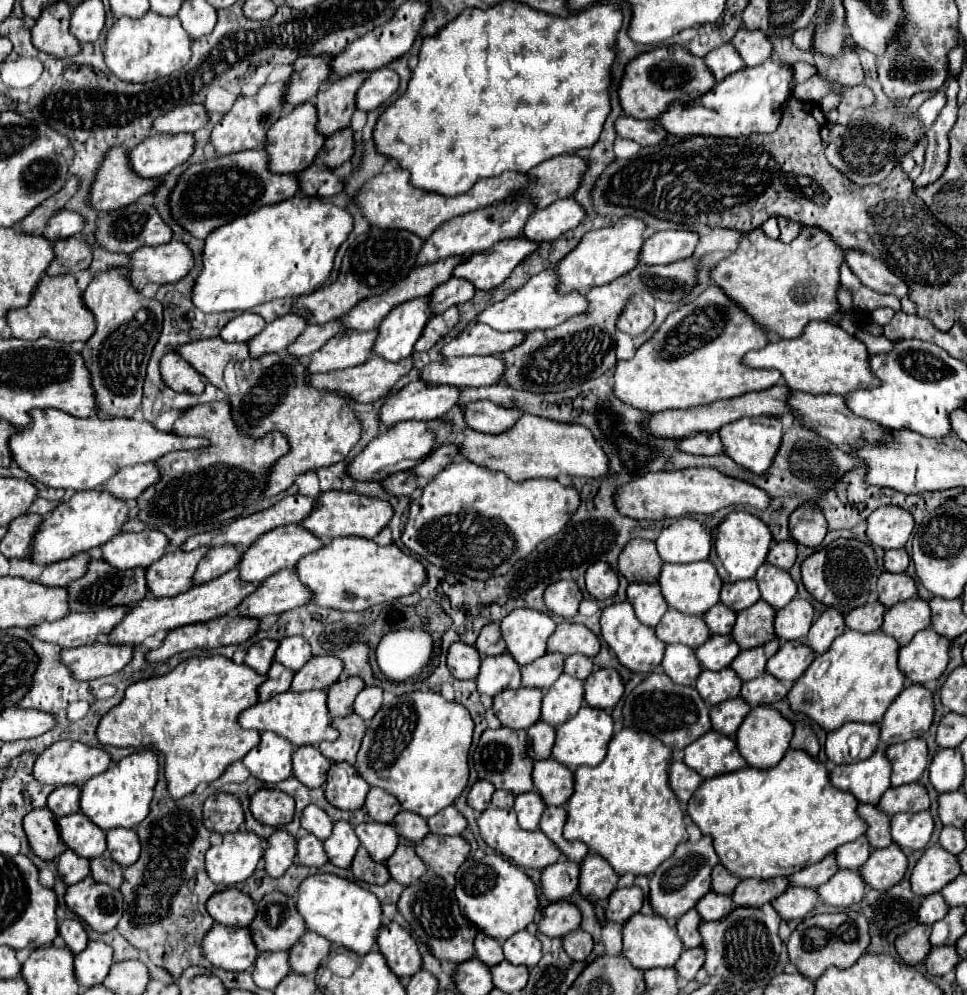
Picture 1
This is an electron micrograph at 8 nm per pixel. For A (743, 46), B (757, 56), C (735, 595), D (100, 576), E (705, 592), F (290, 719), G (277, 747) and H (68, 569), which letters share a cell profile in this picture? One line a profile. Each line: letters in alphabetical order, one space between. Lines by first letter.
A B
C
D
E
F
G
H

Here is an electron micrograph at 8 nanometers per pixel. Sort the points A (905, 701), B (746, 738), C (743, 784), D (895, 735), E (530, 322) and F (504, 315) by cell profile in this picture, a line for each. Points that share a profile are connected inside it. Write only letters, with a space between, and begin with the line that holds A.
A D
B
C
E F

